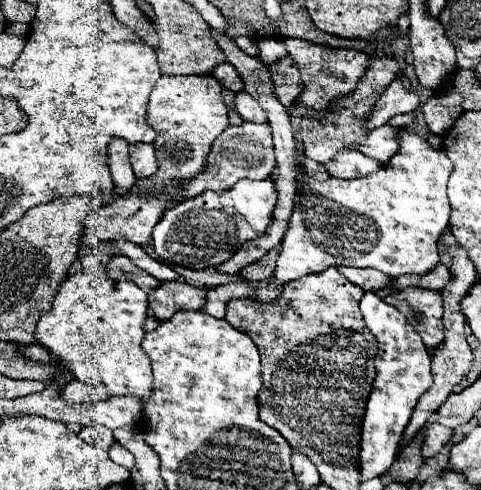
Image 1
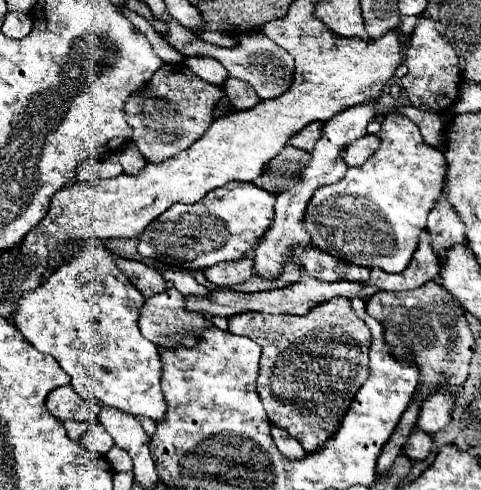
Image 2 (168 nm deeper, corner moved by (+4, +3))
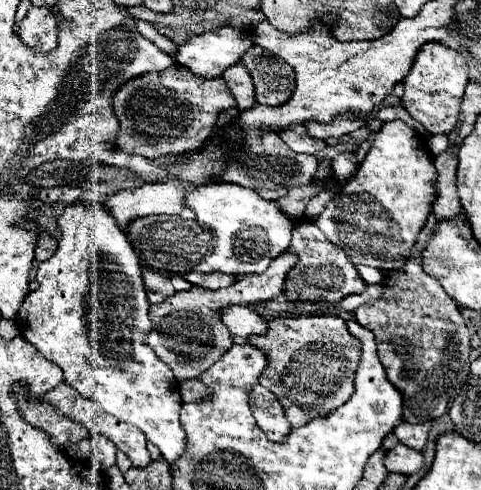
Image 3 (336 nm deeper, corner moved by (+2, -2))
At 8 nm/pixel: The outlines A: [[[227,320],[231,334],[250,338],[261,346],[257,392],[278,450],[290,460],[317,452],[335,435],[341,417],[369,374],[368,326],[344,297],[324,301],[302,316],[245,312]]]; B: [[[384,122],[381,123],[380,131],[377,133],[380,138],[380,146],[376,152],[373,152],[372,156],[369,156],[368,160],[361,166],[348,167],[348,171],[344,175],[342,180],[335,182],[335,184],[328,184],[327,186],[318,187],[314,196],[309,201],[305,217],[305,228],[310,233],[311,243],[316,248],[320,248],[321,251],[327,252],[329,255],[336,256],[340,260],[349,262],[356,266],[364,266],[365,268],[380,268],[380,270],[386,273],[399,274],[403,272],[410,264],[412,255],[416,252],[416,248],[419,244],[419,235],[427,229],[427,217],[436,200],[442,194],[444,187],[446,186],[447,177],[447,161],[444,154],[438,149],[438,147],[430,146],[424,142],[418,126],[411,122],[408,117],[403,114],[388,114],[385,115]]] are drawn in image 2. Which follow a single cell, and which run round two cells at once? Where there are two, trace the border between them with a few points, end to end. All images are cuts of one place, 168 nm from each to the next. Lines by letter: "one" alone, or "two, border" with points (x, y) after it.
A: two, border (269, 421), (271, 420), (279, 427), (284, 428), (305, 452)
B: one

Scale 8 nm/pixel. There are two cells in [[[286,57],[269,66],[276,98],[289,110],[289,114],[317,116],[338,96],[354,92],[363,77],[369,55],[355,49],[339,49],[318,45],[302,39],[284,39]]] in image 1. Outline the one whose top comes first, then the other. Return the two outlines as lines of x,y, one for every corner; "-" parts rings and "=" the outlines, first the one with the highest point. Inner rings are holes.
284,39
287,54
294,59
300,71
304,89
300,94
296,108
289,114
299,116
317,116
330,106
338,96
354,92
360,78
363,77
369,55
355,49
339,49
326,45
318,45
302,39
=
287,54
277,64
269,66
269,71
271,71
276,98
281,105
288,110
296,108
304,85
294,59

